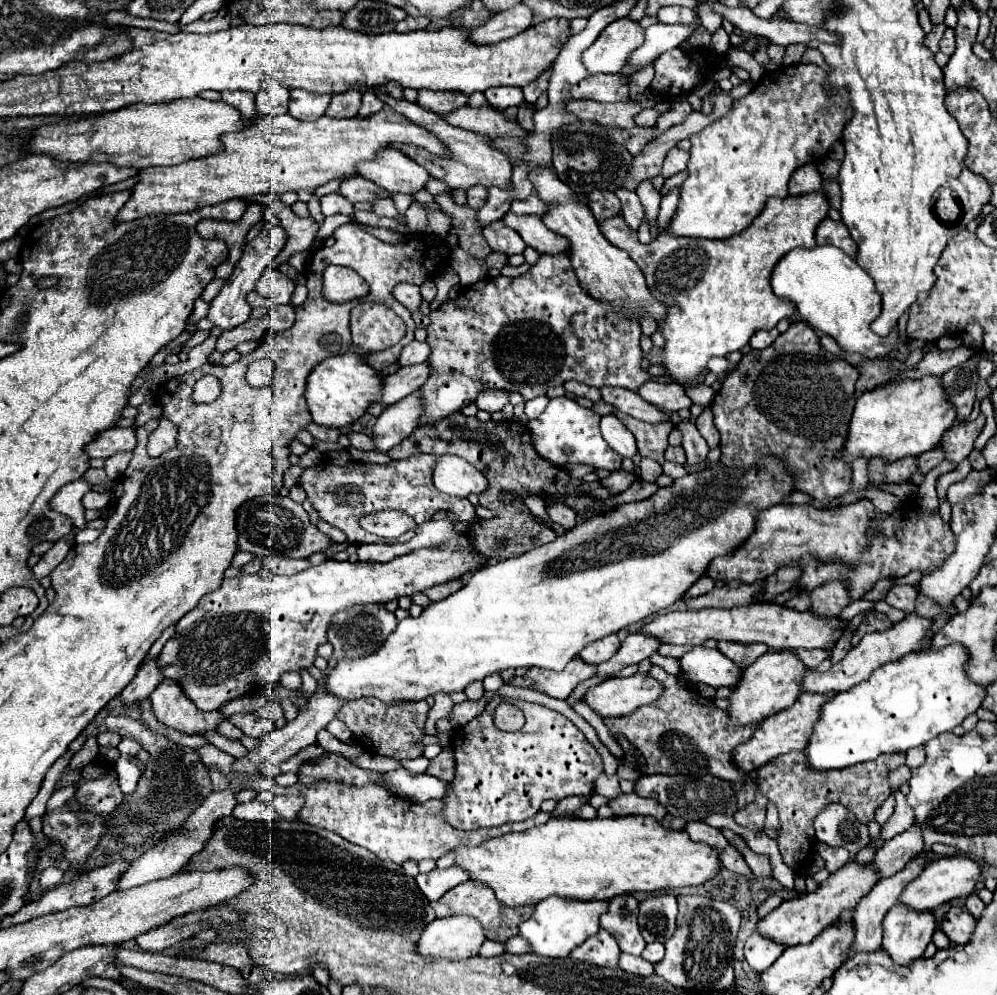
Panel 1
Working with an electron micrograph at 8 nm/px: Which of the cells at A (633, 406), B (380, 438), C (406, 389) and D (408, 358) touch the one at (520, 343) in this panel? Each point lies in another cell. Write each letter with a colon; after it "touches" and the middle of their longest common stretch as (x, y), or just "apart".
A: touches (618, 386)
B: touches (420, 406)
C: touches (428, 376)
D: touches (429, 350)

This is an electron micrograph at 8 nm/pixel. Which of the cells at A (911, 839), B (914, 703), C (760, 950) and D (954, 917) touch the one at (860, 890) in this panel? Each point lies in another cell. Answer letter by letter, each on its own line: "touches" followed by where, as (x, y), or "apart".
A: touches (874, 871)
B: apart
C: touches (768, 939)
D: apart

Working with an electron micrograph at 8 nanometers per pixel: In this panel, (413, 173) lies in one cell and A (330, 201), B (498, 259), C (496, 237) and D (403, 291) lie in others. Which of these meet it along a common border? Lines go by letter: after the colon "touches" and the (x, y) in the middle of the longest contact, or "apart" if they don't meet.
A: apart
B: apart
C: apart
D: apart

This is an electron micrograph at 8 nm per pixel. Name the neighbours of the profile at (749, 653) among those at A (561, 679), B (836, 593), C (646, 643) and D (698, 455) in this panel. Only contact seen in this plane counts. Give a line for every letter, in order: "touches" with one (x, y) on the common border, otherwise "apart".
A: apart
B: apart
C: apart
D: apart

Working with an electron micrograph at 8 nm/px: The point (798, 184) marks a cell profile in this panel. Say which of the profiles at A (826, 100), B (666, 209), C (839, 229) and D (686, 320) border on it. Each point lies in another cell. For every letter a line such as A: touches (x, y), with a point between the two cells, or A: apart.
A: touches (793, 172)
B: apart
C: apart
D: touches (805, 194)

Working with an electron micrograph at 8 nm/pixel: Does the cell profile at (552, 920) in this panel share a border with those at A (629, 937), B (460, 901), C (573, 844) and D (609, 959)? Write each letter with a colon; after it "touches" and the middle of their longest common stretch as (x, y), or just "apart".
A: touches (602, 913)
B: touches (524, 920)
C: touches (569, 899)
D: touches (583, 942)

